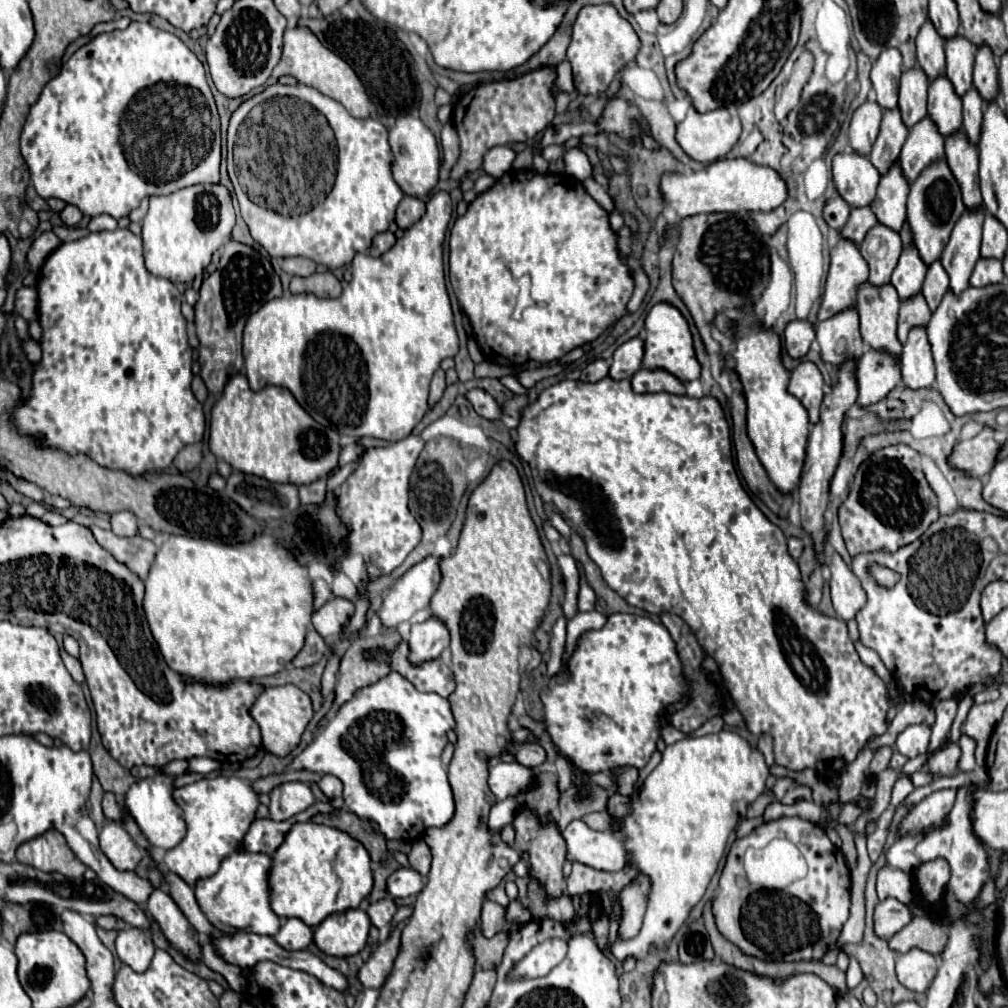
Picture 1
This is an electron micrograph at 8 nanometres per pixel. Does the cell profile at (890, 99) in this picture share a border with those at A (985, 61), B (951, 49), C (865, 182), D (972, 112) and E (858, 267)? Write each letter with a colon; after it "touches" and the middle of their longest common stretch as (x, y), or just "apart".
A: apart
B: apart
C: apart
D: apart
E: apart

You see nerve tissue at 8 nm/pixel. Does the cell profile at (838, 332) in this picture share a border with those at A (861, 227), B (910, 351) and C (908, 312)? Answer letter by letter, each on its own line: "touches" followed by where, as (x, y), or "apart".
A: apart
B: apart
C: apart

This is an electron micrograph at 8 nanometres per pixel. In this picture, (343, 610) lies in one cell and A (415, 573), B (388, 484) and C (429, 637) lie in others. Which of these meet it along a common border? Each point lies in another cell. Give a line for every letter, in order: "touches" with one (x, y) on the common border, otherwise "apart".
A: apart
B: apart
C: apart

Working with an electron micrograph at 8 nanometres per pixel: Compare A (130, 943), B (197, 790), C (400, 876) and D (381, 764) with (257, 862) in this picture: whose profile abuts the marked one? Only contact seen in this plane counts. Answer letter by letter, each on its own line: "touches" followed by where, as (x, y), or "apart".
A: apart
B: touches (217, 866)
C: apart
D: apart

